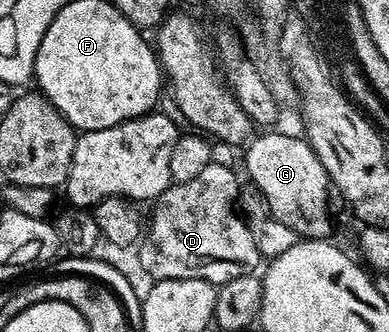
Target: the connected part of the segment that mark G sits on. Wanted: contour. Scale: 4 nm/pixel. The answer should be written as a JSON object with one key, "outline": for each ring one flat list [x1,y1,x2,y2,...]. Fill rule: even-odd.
{"outline":[[273,133,250,138,244,148,248,182,261,192,273,216,283,221,283,225,290,227,298,237,328,240,333,223,329,220,331,184,327,169,323,169,319,157,304,138,269,134]]}

